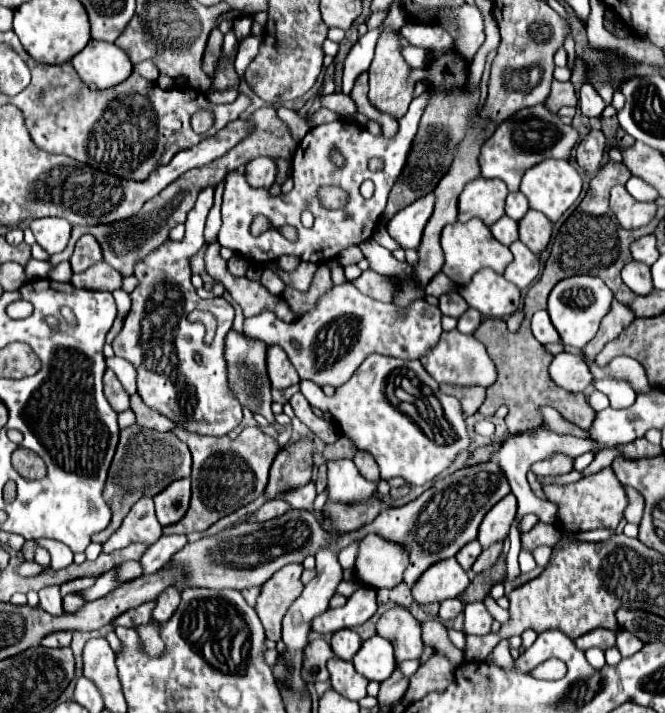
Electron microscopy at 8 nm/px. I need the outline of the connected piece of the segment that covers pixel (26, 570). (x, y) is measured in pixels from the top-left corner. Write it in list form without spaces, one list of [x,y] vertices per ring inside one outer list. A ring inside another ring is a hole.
[[[26,560],[24,564],[20,564],[20,572],[18,574],[22,574],[22,576],[36,576],[36,574],[44,572],[46,568],[48,566],[42,566],[42,564],[34,562],[34,560]]]

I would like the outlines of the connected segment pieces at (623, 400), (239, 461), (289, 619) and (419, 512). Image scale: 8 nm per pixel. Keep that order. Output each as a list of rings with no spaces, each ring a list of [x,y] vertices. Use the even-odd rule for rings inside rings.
[[[596,380],[594,382],[596,388],[600,392],[604,392],[610,400],[610,406],[616,408],[616,410],[622,410],[622,408],[630,408],[636,400],[636,392],[630,388],[628,382],[624,380]]]
[[[174,424],[174,432],[180,440],[184,440],[192,452],[192,502],[186,516],[172,526],[164,528],[164,534],[190,534],[190,532],[204,532],[216,520],[220,520],[220,508],[224,508],[224,516],[232,514],[234,510],[250,504],[268,484],[268,470],[272,466],[274,456],[280,452],[280,444],[264,434],[258,426],[244,428],[234,440],[224,438],[210,438],[210,436],[196,436],[192,432],[182,432],[178,424]]]
[[[334,528],[326,530],[330,534],[330,544],[326,548],[320,548],[316,554],[316,578],[304,586],[302,596],[288,608],[284,620],[282,620],[282,640],[286,644],[286,652],[282,654],[282,660],[278,662],[278,666],[274,668],[274,676],[282,678],[292,690],[306,690],[304,680],[300,678],[300,668],[302,668],[302,650],[308,644],[308,632],[310,632],[310,620],[322,612],[326,612],[330,598],[336,594],[338,584],[342,582],[342,566],[338,564],[338,552],[334,552],[334,544],[338,540],[338,536],[342,536],[340,532],[334,532]]]
[[[484,462],[484,464],[468,466],[468,468],[456,470],[454,474],[450,474],[446,478],[436,480],[436,484],[432,488],[428,488],[424,494],[420,494],[416,500],[412,500],[404,506],[398,506],[398,508],[380,512],[378,518],[372,524],[368,524],[366,528],[360,528],[358,532],[342,536],[340,548],[346,548],[356,536],[362,538],[370,532],[378,532],[386,540],[404,544],[410,554],[410,564],[404,572],[404,582],[408,586],[412,586],[414,580],[418,580],[418,576],[428,566],[432,566],[438,560],[456,556],[456,552],[464,544],[476,540],[482,518],[508,492],[510,492],[508,480],[506,480],[504,472],[498,468],[498,464]],[[498,478],[500,478],[500,484],[498,484]]]

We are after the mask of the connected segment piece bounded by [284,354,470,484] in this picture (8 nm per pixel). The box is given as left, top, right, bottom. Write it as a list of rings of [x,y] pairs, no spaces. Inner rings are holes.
[[[372,354],[346,384],[336,388],[334,396],[326,396],[322,388],[310,380],[286,388],[284,396],[290,398],[298,390],[302,390],[310,406],[330,412],[332,420],[358,450],[366,450],[376,458],[380,478],[386,480],[402,476],[410,484],[426,484],[446,470],[460,450],[470,446],[460,402],[454,396],[442,394],[438,382],[426,374],[418,360]],[[442,422],[446,422],[446,428]]]

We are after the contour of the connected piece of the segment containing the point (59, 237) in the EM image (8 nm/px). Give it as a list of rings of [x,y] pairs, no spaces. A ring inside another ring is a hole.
[[[38,218],[30,222],[30,230],[48,254],[56,254],[66,248],[72,226],[64,218]]]

